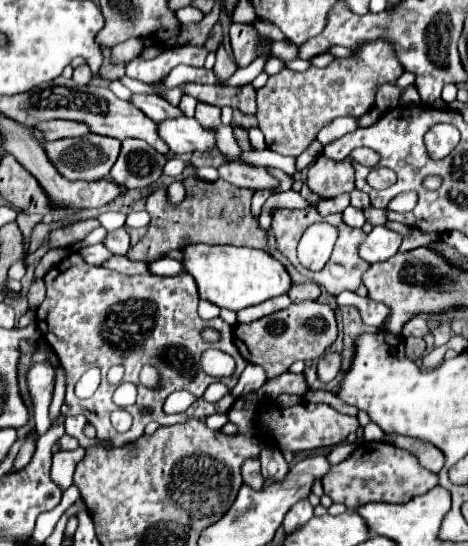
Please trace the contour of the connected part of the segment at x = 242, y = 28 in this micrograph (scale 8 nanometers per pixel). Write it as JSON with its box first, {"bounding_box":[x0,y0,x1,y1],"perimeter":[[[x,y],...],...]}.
{"bounding_box":[229,23,257,67],"perimeter":[[[233,23],[230,26],[229,38],[237,67],[247,67],[255,59],[255,49],[257,49],[255,37],[257,31],[253,25]]]}

